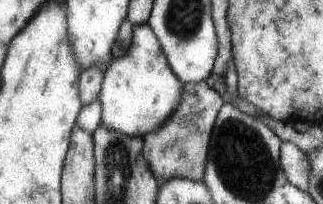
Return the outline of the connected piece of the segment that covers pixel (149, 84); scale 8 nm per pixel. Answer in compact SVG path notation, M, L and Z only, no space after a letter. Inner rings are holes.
M148 22L133 27L131 47L127 54L113 60L106 75L100 96L105 108L103 122L110 130L129 137L143 139L164 126L184 99L184 84L170 68L168 57Z

